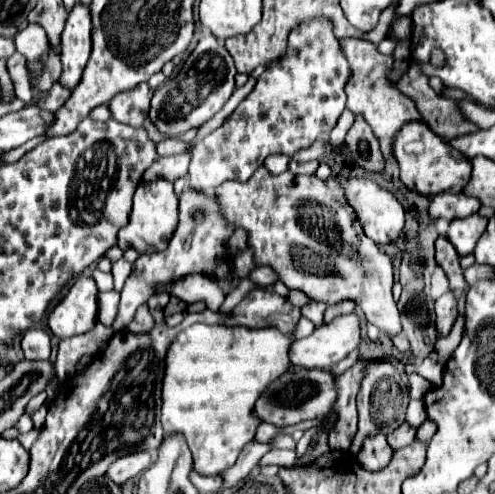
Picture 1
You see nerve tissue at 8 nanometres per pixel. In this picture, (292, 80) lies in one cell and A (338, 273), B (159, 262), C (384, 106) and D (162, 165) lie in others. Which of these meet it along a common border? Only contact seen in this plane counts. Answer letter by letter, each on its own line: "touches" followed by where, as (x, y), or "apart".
A: touches (238, 181)
B: touches (199, 192)
C: touches (349, 71)
D: touches (188, 166)

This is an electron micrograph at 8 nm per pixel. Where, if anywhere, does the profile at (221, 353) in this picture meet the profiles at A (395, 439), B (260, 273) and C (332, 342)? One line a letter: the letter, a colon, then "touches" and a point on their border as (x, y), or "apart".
A: apart
B: apart
C: touches (293, 342)

